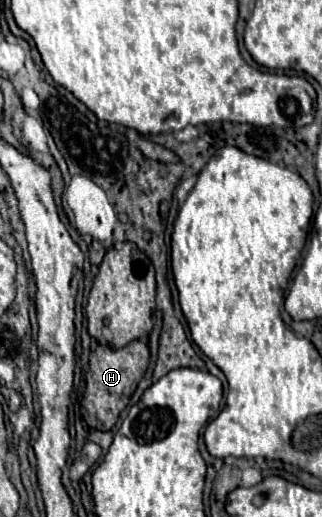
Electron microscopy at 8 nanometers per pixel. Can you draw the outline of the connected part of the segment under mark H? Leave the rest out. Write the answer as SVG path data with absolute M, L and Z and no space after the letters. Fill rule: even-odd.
M136 339L122 349L112 349L108 345L98 345L94 349L89 358L89 369L85 374L86 388L81 399L82 419L88 428L102 427L108 431L115 426L122 409L128 405L142 375L146 373L148 363L150 349L142 339Z

